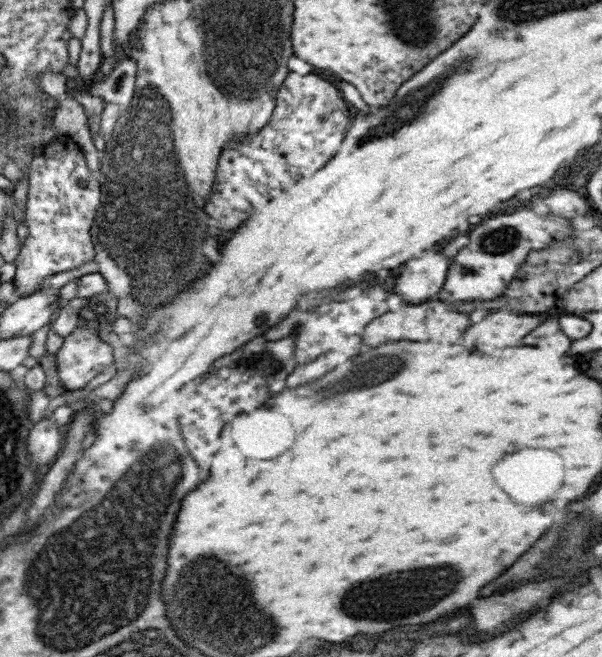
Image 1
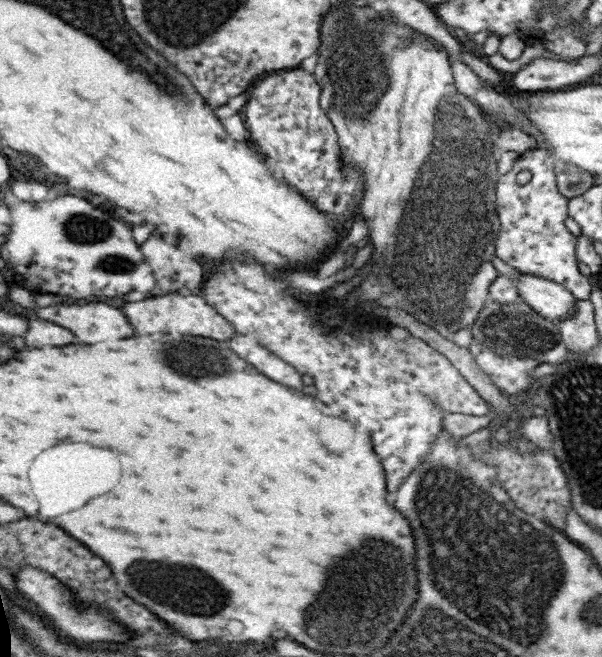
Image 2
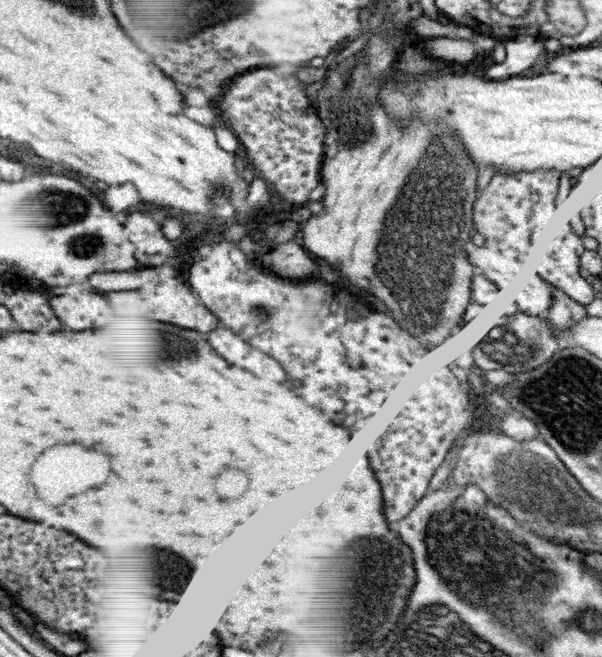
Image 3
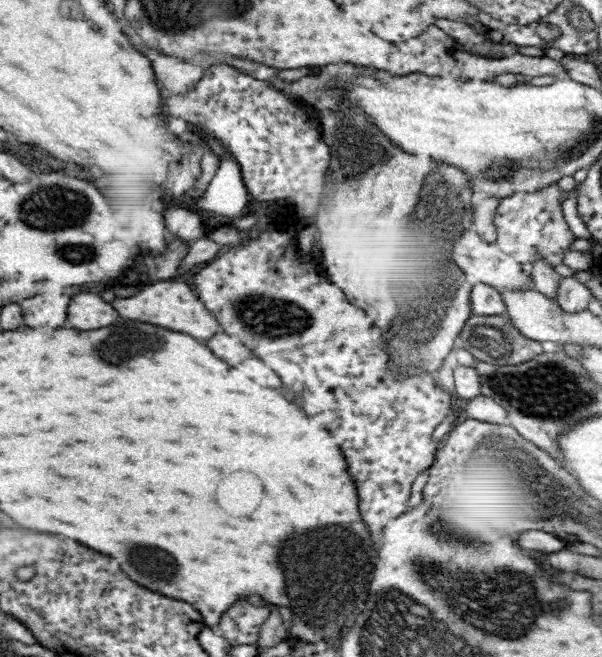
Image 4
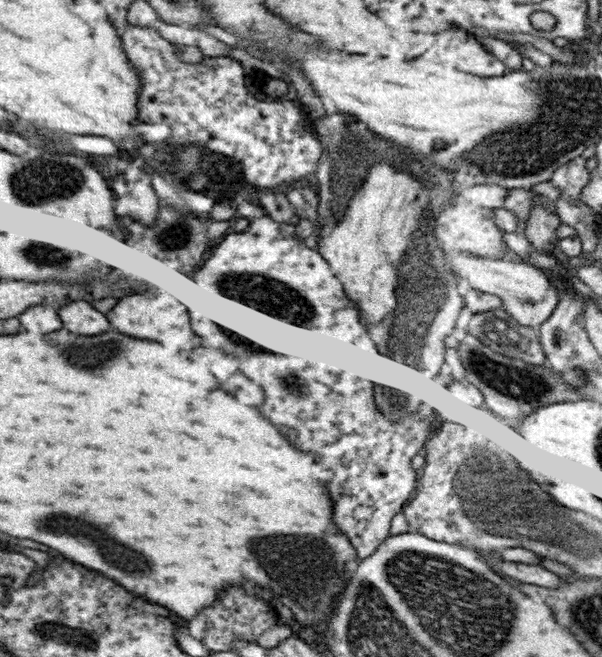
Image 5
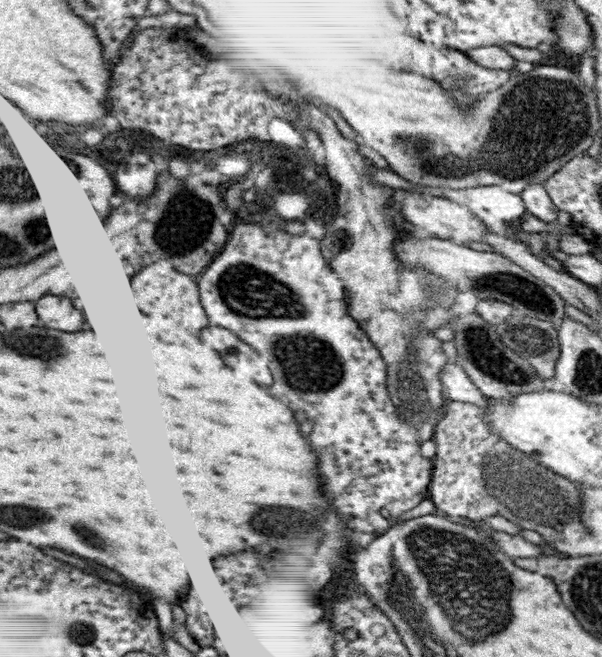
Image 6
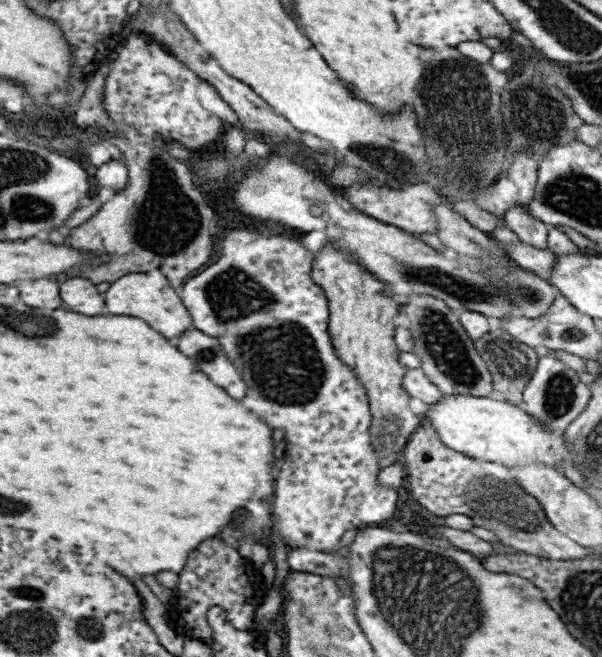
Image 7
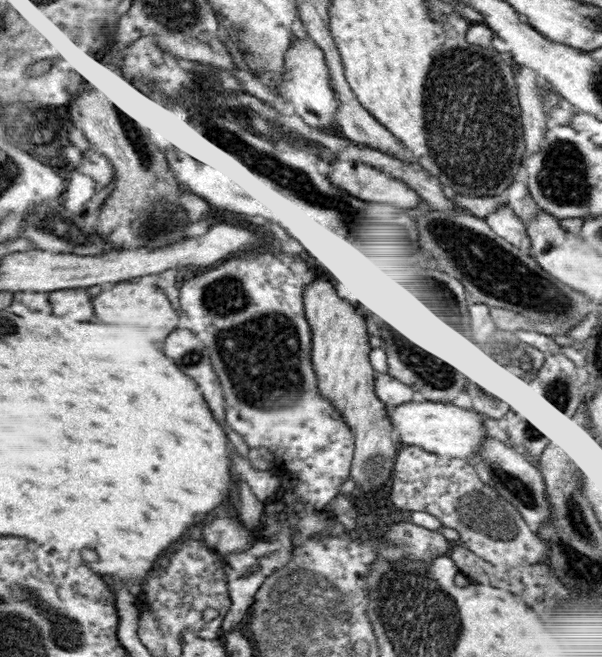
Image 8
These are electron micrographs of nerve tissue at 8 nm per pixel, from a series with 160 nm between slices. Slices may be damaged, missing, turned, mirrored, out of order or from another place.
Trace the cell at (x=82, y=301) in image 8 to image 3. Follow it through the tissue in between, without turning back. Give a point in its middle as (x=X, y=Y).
(x=76, y=312)

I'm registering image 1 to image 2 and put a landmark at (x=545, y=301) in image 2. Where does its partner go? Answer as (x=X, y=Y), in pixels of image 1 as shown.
(x=56, y=301)

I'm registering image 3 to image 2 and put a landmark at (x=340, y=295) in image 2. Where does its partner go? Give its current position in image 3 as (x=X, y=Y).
(x=326, y=284)

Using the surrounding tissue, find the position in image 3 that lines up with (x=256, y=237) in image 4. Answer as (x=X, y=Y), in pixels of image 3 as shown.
(x=245, y=228)

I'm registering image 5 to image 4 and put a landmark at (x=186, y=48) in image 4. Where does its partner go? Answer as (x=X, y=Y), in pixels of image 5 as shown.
(x=190, y=40)

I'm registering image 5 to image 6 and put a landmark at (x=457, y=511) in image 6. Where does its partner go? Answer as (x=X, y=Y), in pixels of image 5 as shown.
(x=430, y=534)

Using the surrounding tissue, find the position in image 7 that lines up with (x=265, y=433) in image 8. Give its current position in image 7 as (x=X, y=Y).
(x=273, y=424)

